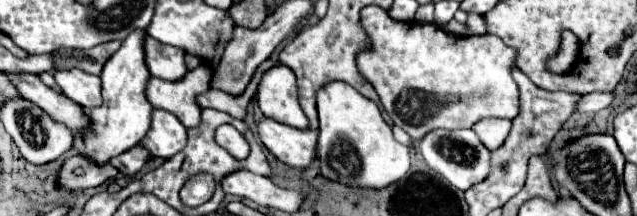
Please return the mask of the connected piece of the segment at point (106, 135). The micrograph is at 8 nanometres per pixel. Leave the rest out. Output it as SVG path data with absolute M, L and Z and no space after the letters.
M145 31L131 33L121 49L105 63L101 81L103 81L103 103L101 107L83 109L89 119L89 131L75 135L75 147L81 147L81 155L97 165L109 163L111 157L125 153L135 147L147 133L151 125L151 103L145 97L145 85L149 81L149 71L143 57L143 37Z

